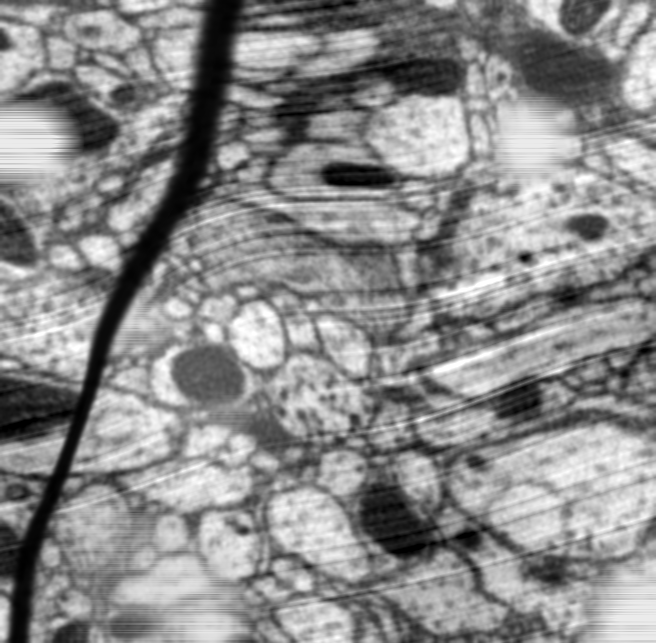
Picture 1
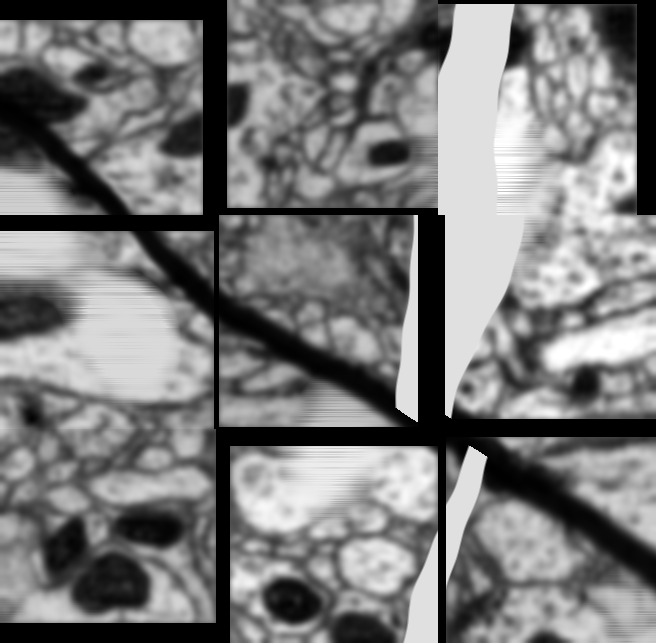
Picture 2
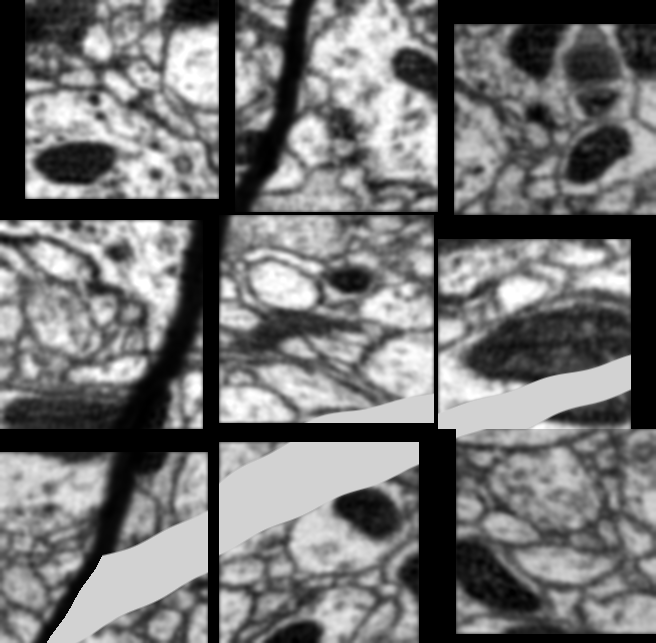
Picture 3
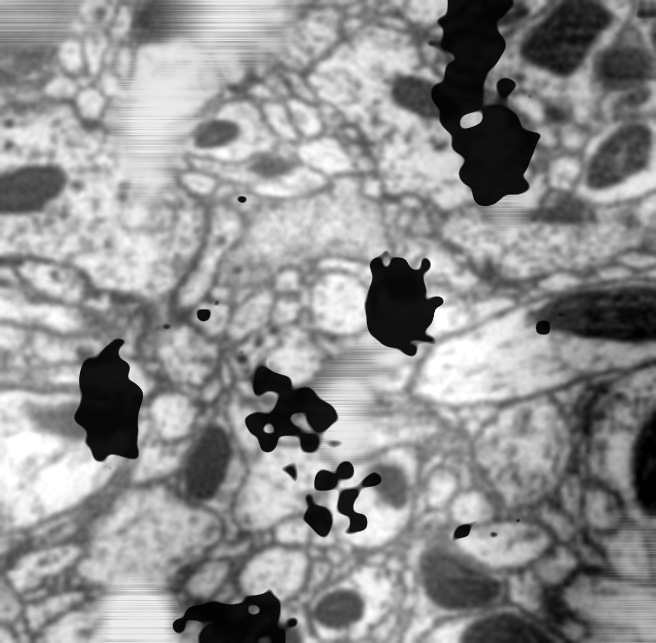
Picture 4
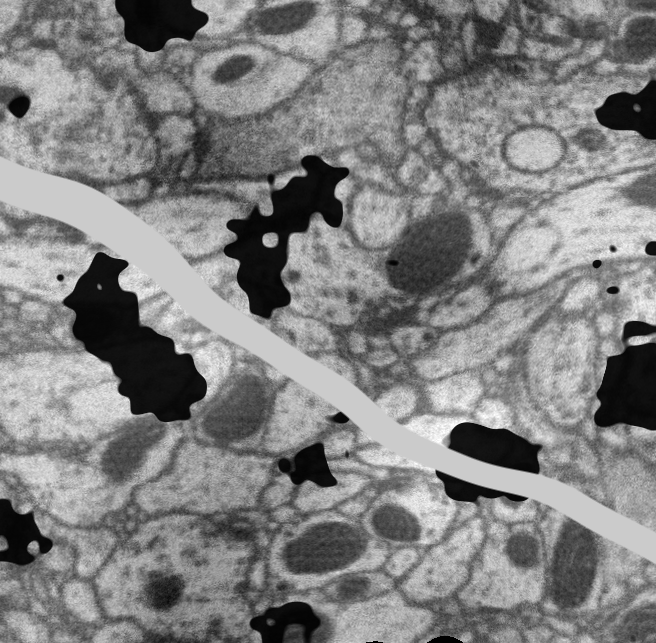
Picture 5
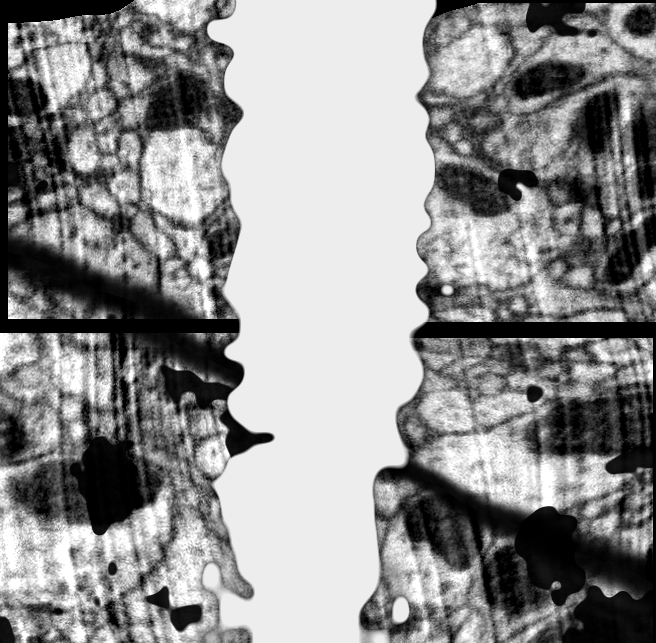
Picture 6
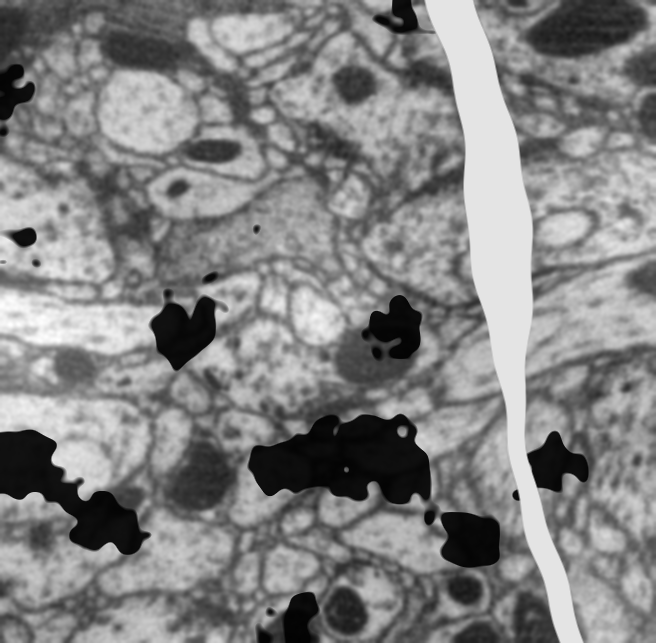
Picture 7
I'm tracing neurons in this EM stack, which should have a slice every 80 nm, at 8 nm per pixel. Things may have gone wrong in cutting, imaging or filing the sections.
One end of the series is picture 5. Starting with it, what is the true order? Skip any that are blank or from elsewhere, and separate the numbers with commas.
5, 7, 1, 2, 4, 3, 6

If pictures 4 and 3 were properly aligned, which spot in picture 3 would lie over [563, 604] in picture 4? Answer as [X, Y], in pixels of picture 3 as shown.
[613, 623]

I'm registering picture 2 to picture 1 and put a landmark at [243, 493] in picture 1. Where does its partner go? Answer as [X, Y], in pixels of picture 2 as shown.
[271, 422]

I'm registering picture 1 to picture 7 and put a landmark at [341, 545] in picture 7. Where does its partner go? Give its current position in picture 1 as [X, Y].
[238, 591]

